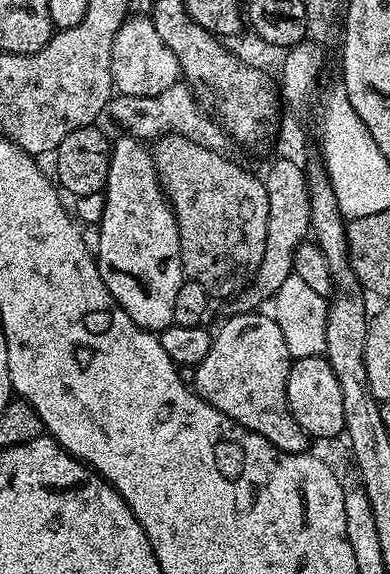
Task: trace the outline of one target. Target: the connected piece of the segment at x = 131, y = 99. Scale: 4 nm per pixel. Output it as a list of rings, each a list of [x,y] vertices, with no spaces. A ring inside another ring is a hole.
[[[179,82],[154,97],[126,96],[119,93],[109,102],[106,112],[120,127],[126,129],[123,131],[131,137],[155,140],[165,134],[178,134],[202,144],[203,147],[223,149],[226,140],[228,141],[224,128],[213,115],[208,116],[197,101],[199,99],[191,87]]]

